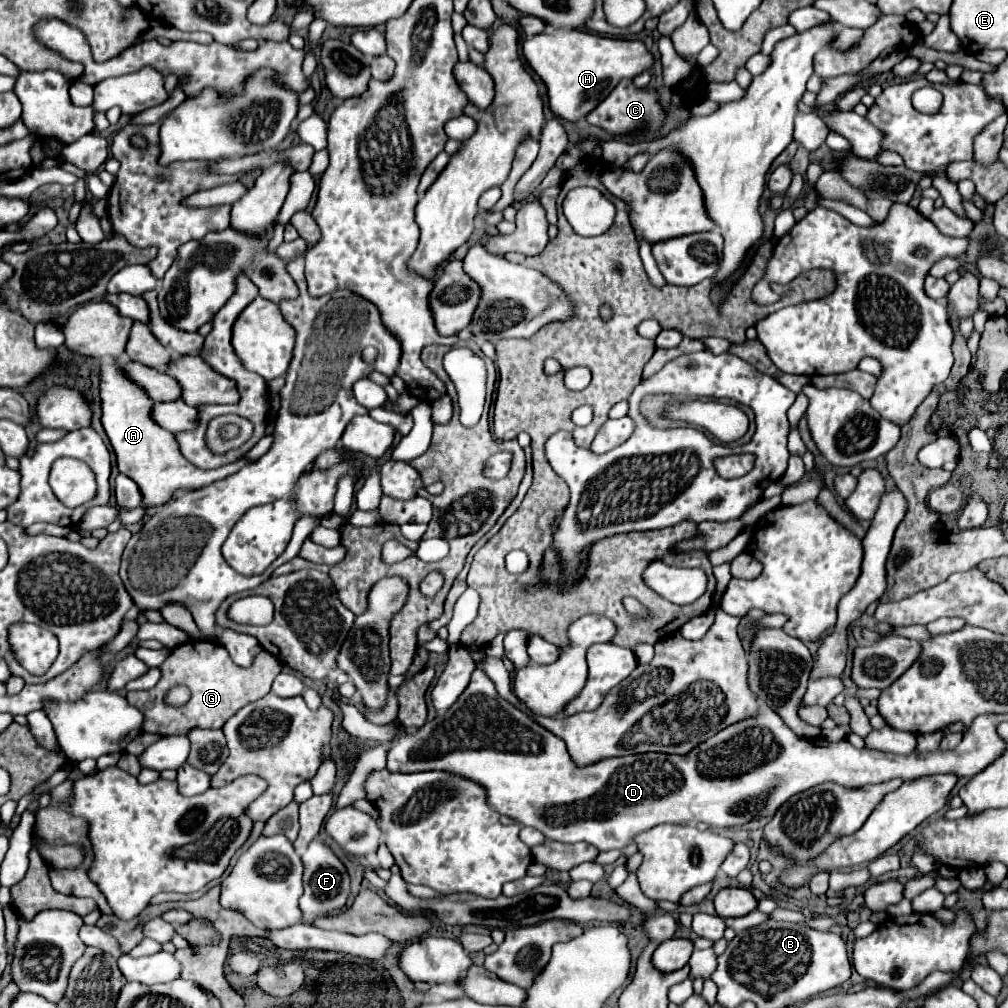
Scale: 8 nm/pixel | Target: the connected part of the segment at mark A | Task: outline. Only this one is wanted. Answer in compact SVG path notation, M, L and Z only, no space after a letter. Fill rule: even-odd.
M115 358L101 360L101 374L99 374L99 398L101 398L101 422L107 432L107 438L115 450L119 472L133 478L143 492L145 506L161 506L171 500L175 490L197 490L215 480L223 480L229 474L237 472L241 466L253 461L240 459L231 466L223 466L217 470L201 470L193 466L179 450L175 434L157 426L153 422L151 412L155 402L147 396L147 392L133 384L131 378L121 370Z

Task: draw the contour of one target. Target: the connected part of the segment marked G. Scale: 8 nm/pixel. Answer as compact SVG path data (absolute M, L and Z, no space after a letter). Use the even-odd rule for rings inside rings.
M189 640L177 646L161 664L163 676L157 682L157 686L143 692L127 692L127 702L145 714L145 732L171 736L187 734L193 728L223 728L227 718L233 716L239 708L243 708L247 702L255 702L257 698L269 694L271 684L281 670L281 662L265 650L257 654L255 662L249 668L243 668L229 658L227 650L221 644L211 640ZM177 684L185 684L191 688L191 700L185 706L173 708L167 706L163 698L167 690Z

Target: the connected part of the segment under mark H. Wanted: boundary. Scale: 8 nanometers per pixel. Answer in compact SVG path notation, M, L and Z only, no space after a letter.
M551 30L553 34L529 36L523 42L523 56L547 86L549 108L557 118L577 122L585 118L621 78L633 78L649 70L653 56L639 40L607 38L583 30Z

